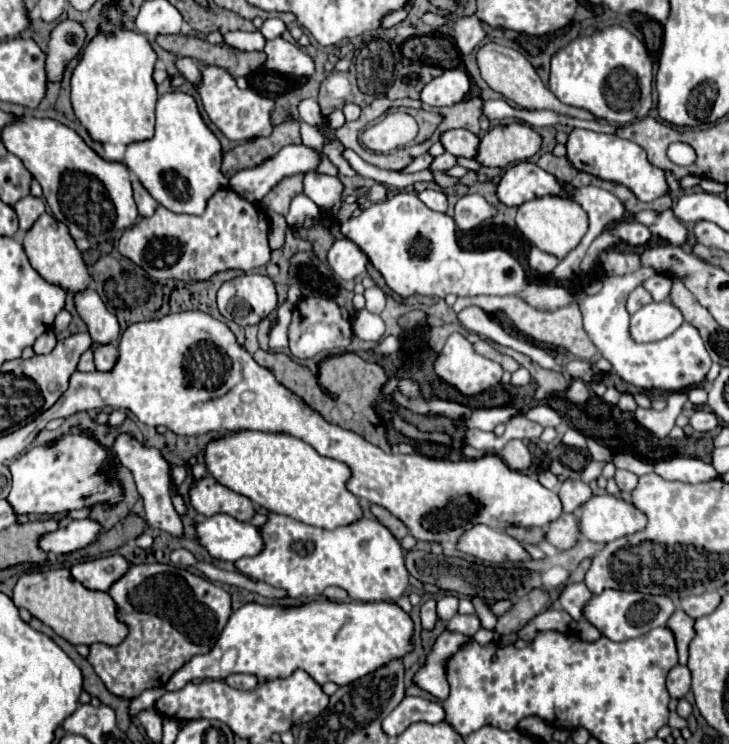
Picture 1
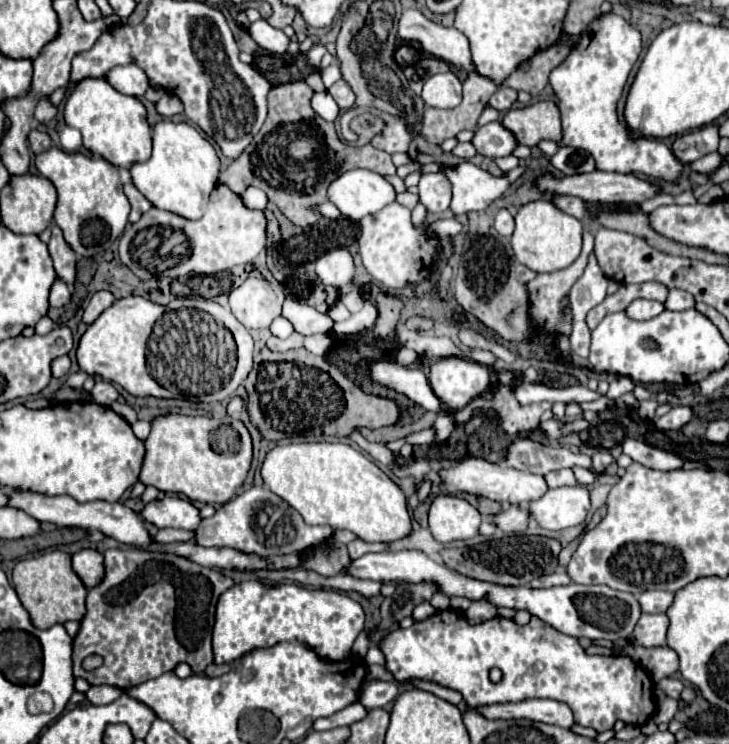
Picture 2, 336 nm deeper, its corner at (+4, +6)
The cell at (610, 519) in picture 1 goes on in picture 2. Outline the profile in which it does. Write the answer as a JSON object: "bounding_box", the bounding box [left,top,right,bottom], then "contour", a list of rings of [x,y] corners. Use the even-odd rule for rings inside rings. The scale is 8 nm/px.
{"bounding_box":[528,486,590,530],"contour":[[[584,486],[548,490],[542,498],[528,502],[530,518],[548,530],[562,530],[586,520],[590,510],[590,494]]]}

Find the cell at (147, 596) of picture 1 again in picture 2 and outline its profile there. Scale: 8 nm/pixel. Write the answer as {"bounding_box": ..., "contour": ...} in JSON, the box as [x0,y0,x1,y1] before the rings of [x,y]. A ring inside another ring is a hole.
{"bounding_box":[74,548,234,690],"contour":[[[138,548],[128,550],[106,550],[106,576],[102,584],[88,590],[86,596],[86,616],[80,622],[80,630],[74,638],[74,676],[84,678],[90,684],[108,684],[122,690],[138,686],[146,680],[158,678],[164,672],[174,670],[180,662],[190,664],[196,674],[202,674],[212,658],[212,626],[214,610],[220,594],[234,586],[230,576],[224,576],[220,570],[204,568],[186,558],[172,554],[152,554]],[[88,654],[100,654],[104,664],[94,672],[82,668],[82,660]]]}

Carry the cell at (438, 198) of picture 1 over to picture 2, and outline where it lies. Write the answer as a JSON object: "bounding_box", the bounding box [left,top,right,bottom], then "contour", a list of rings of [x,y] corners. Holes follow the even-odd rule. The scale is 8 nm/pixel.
{"bounding_box":[418,172,452,214],"contour":[[[444,172],[424,174],[420,178],[418,190],[420,190],[420,202],[426,206],[428,212],[442,214],[450,206],[452,184]]]}

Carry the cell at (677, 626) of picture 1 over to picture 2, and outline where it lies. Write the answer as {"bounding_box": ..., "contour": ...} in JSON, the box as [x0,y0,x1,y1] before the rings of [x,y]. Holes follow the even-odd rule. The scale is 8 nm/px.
{"bounding_box":[630,614,668,648],"contour":[[[642,614],[632,632],[630,644],[646,648],[666,646],[666,630],[668,630],[666,614]]]}

